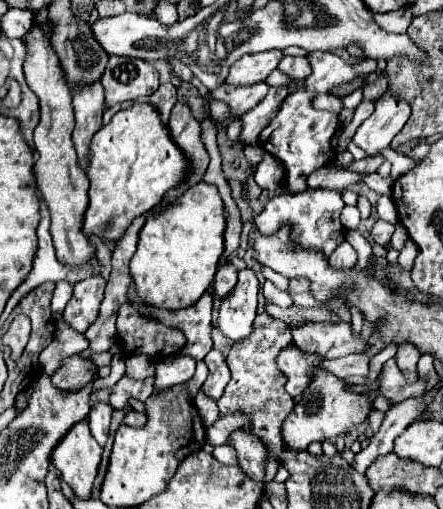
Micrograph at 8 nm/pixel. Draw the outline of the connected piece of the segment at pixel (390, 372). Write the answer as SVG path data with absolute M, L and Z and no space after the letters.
M390 358L384 366L382 366L384 378L380 380L380 390L386 398L392 400L392 404L402 402L410 396L422 396L424 388L426 388L426 380L424 378L416 378L416 382L408 382L404 378L404 372L398 368L396 360Z

